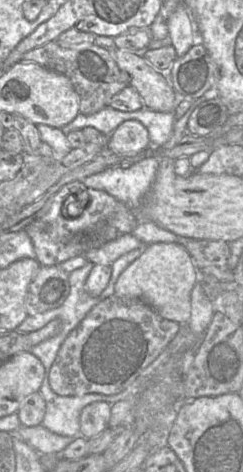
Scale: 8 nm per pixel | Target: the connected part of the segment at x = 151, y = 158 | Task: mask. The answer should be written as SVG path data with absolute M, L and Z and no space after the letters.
M152 154L127 168L108 168L102 172L85 177L81 182L87 188L105 191L117 200L125 203L128 207L138 210L143 206L145 197L155 182L160 158L158 154Z

